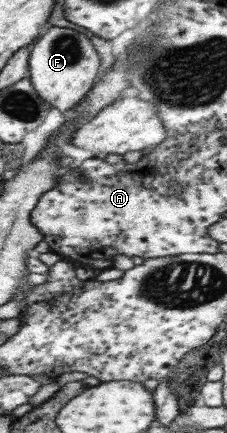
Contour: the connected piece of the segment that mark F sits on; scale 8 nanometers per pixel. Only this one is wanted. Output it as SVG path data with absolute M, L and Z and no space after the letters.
M50 26L34 39L27 59L29 82L40 99L64 113L93 88L98 73L98 54L84 34L69 28Z

